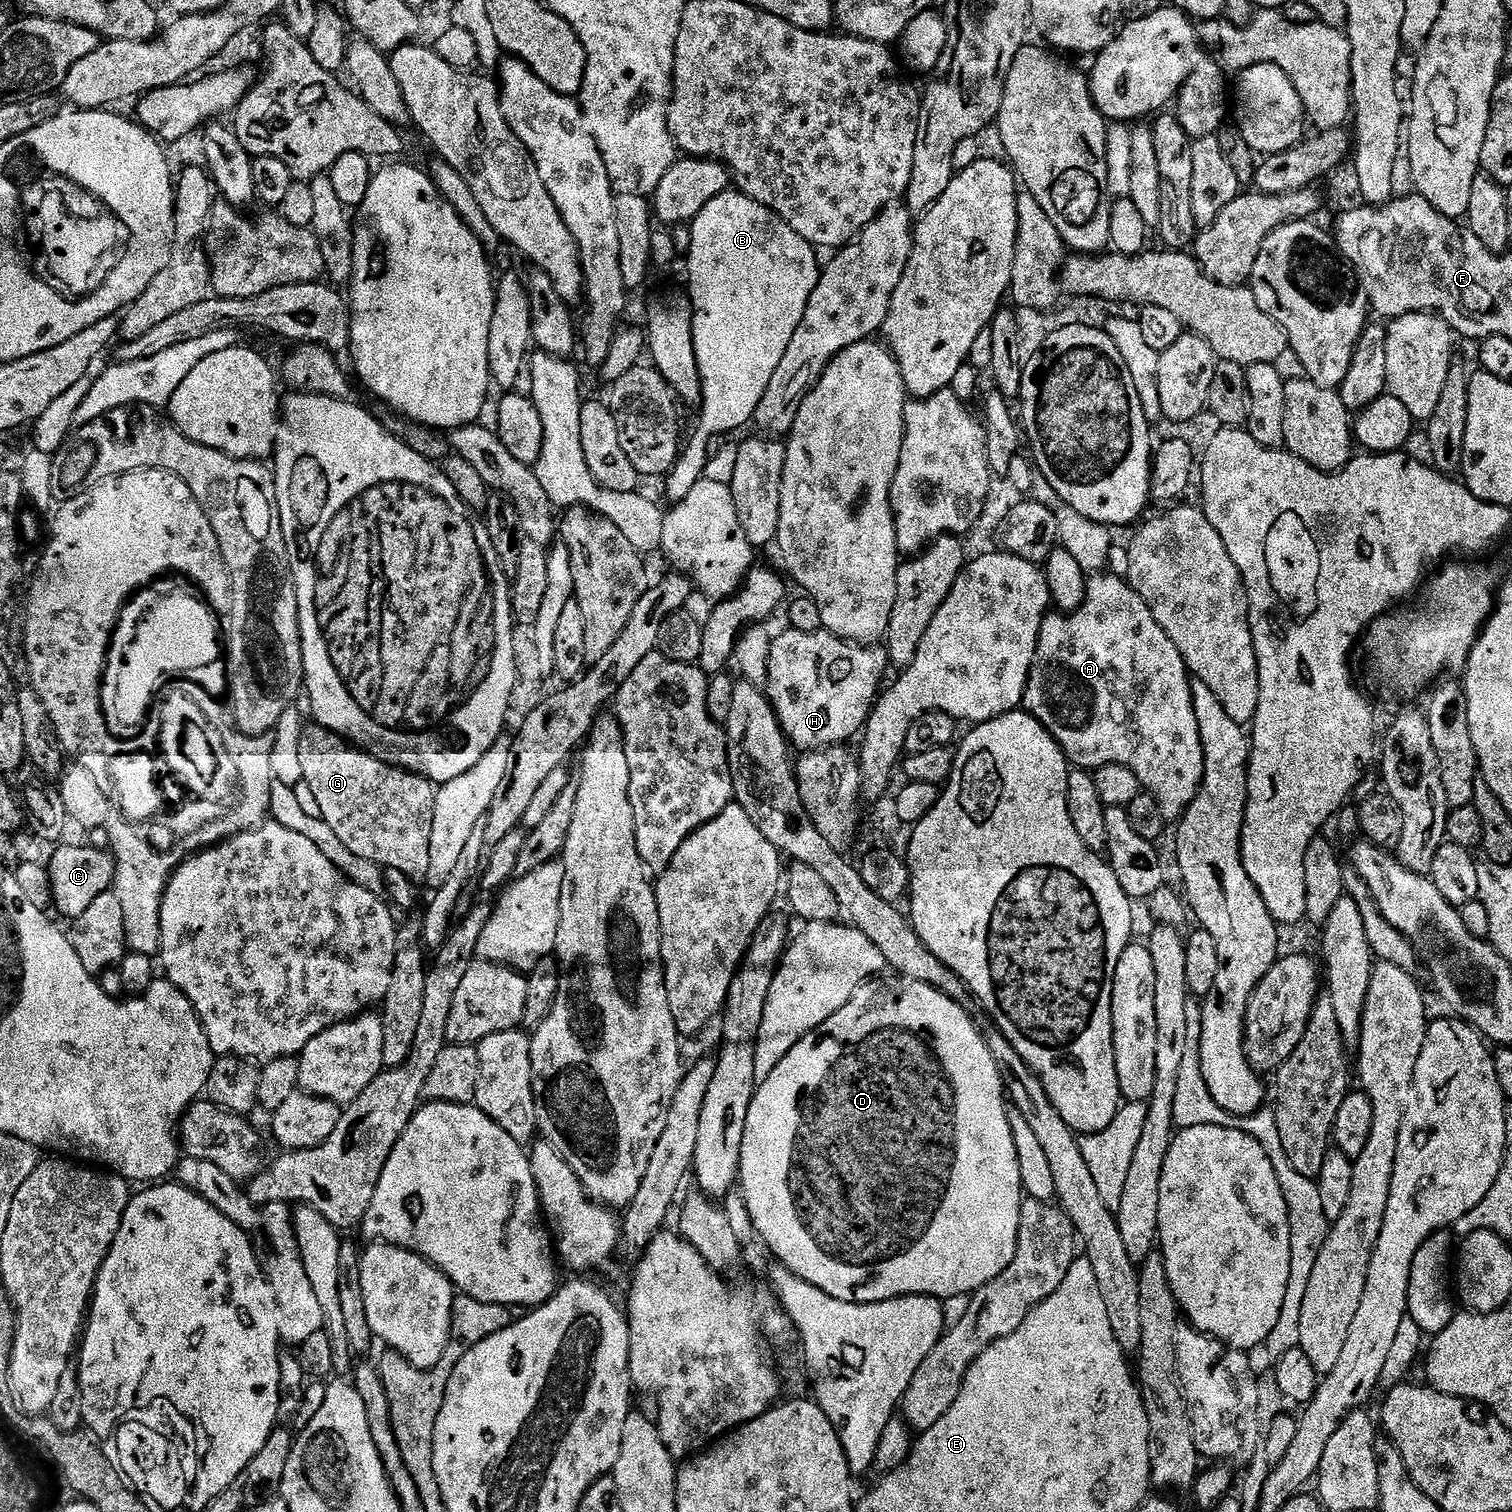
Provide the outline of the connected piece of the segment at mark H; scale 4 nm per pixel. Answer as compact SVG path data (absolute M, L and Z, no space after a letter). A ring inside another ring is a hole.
M789 627L781 636L777 635L773 639L766 695L772 702L772 709L776 712L784 735L795 747L797 744L800 750L815 750L840 746L848 742L844 740L851 736L861 735L882 691L887 668L890 668L887 647L861 646L842 640L831 632L799 632Z

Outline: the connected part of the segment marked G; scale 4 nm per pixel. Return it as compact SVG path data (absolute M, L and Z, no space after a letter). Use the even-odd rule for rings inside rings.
M315 722L305 723L298 742L302 762L302 780L318 802L319 817L338 834L339 841L360 858L379 864L382 869L402 870L411 880L420 882L430 870L430 830L434 830L434 802L437 785L407 768L395 768L384 760L353 746L343 736Z

